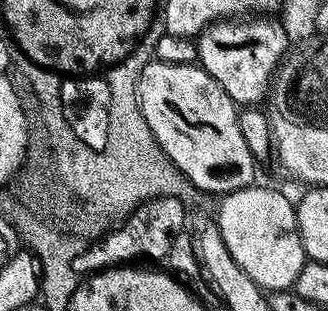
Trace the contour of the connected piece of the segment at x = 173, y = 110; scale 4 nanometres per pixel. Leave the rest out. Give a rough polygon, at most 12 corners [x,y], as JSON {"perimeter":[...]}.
{"perimeter":[[152,61],[139,108],[196,192],[256,182],[237,104],[198,65]]}

